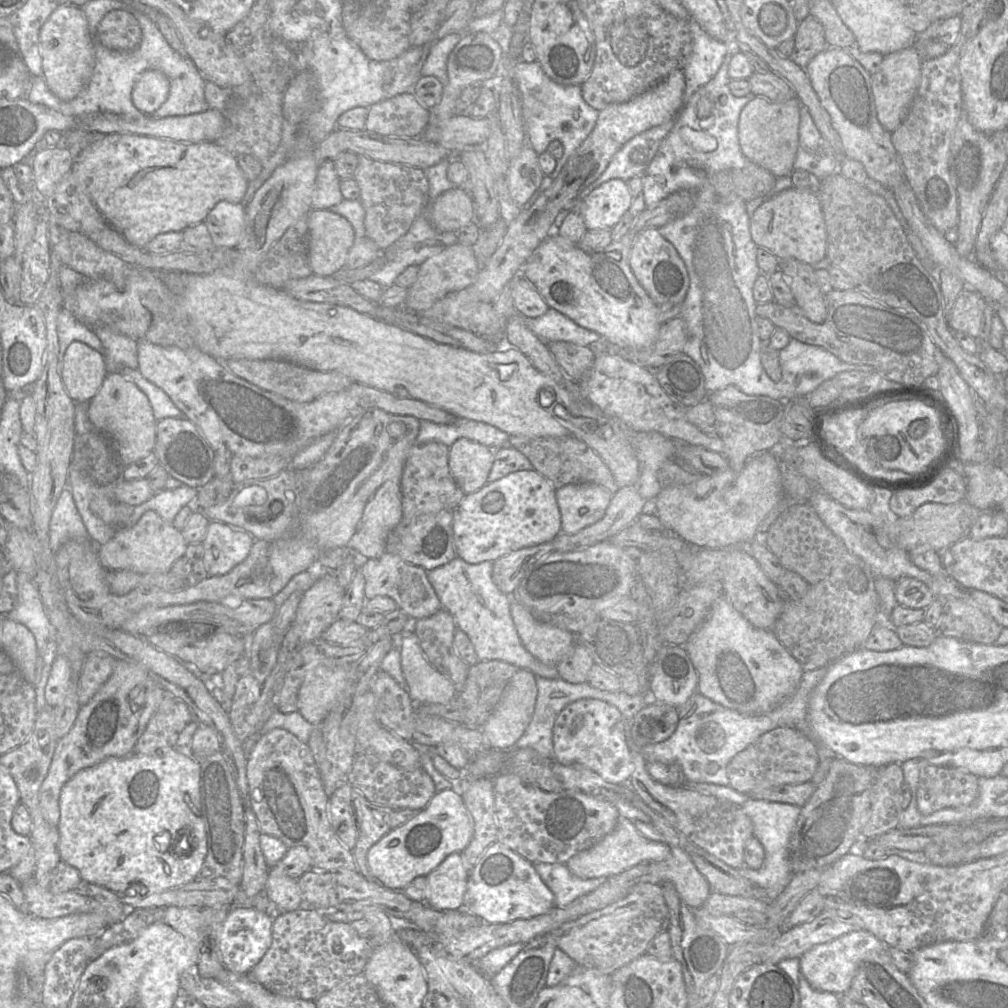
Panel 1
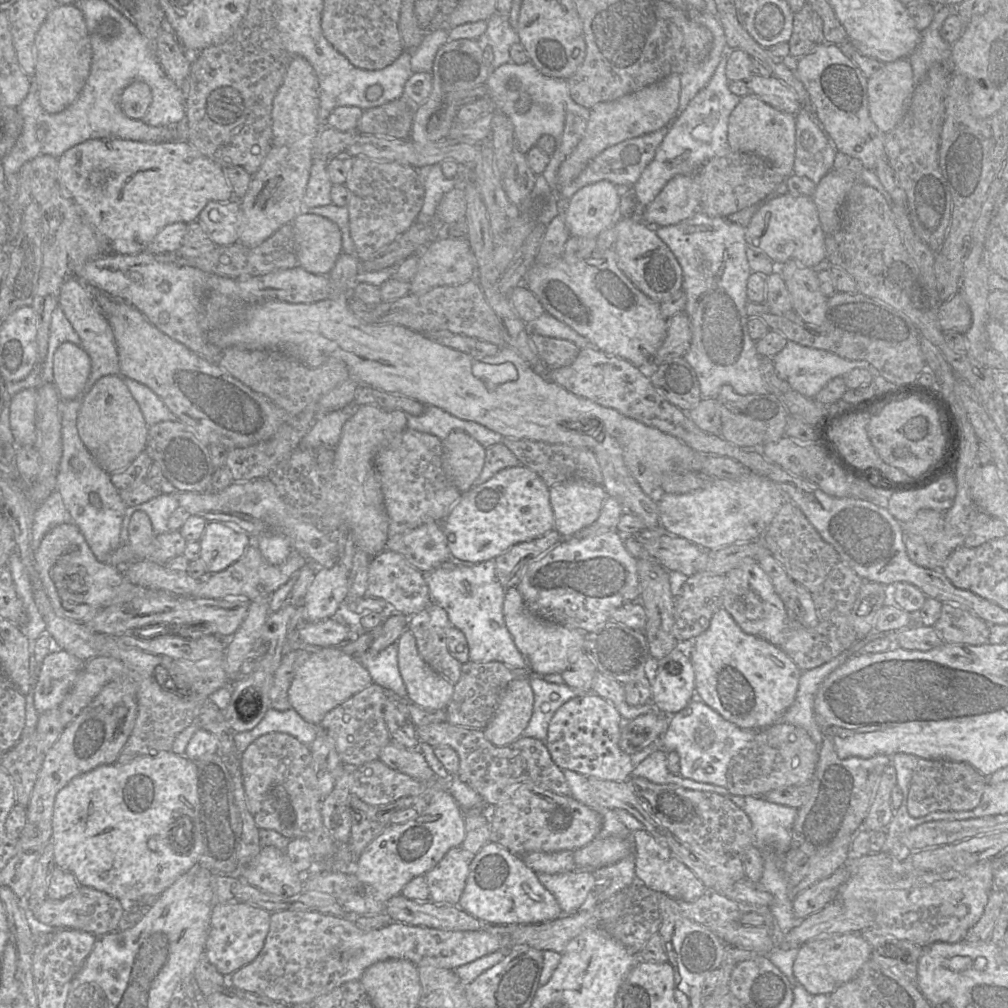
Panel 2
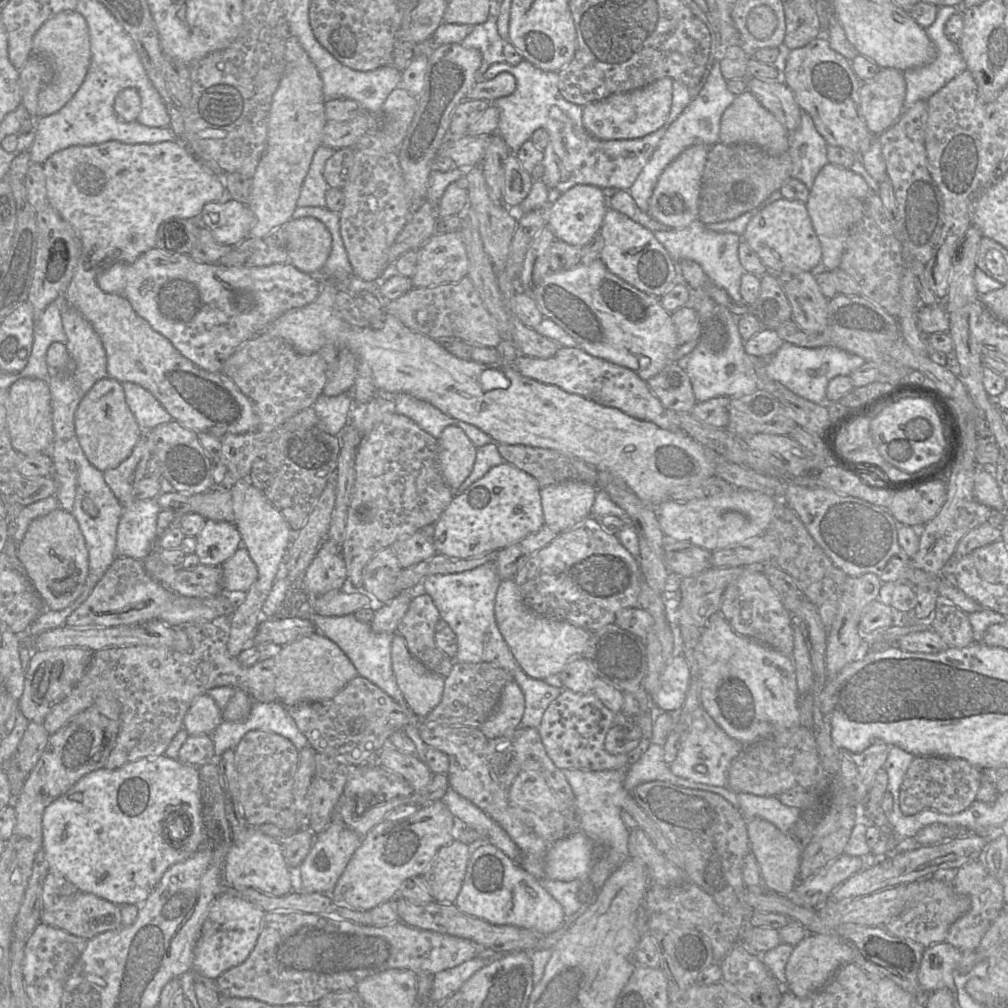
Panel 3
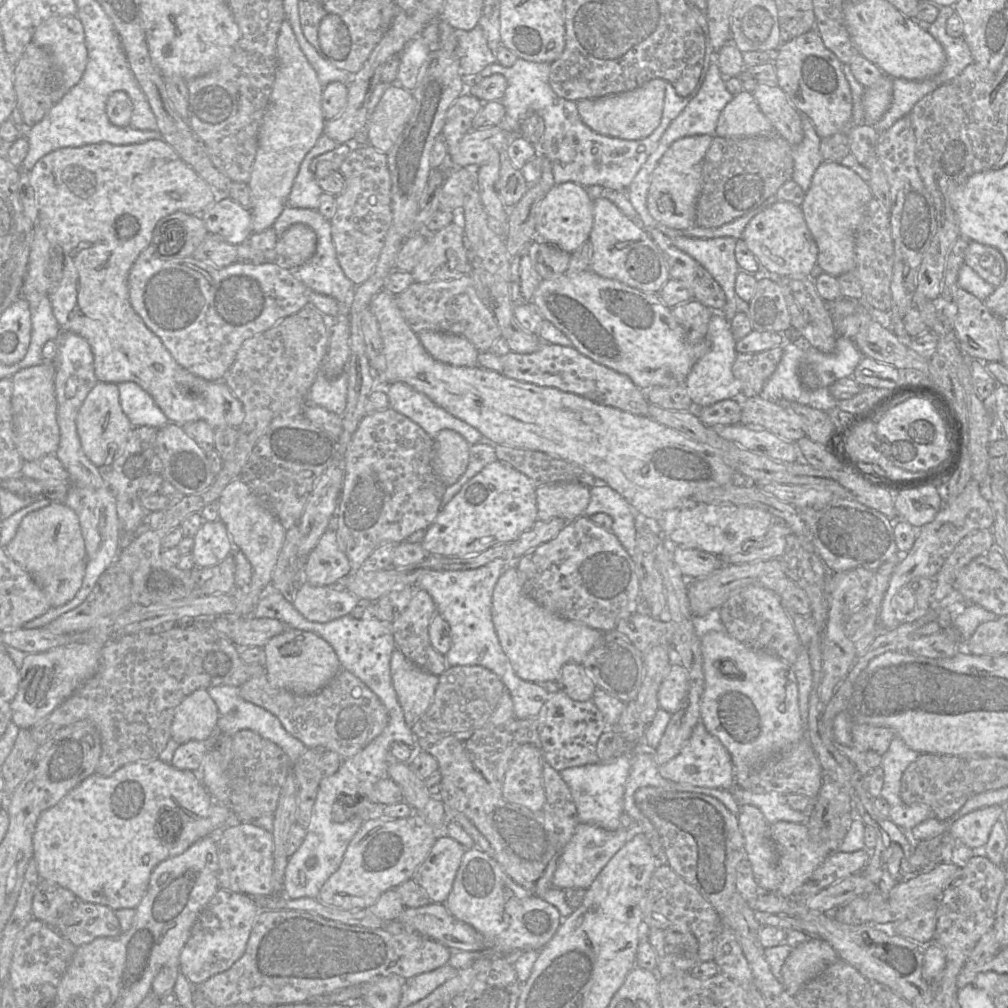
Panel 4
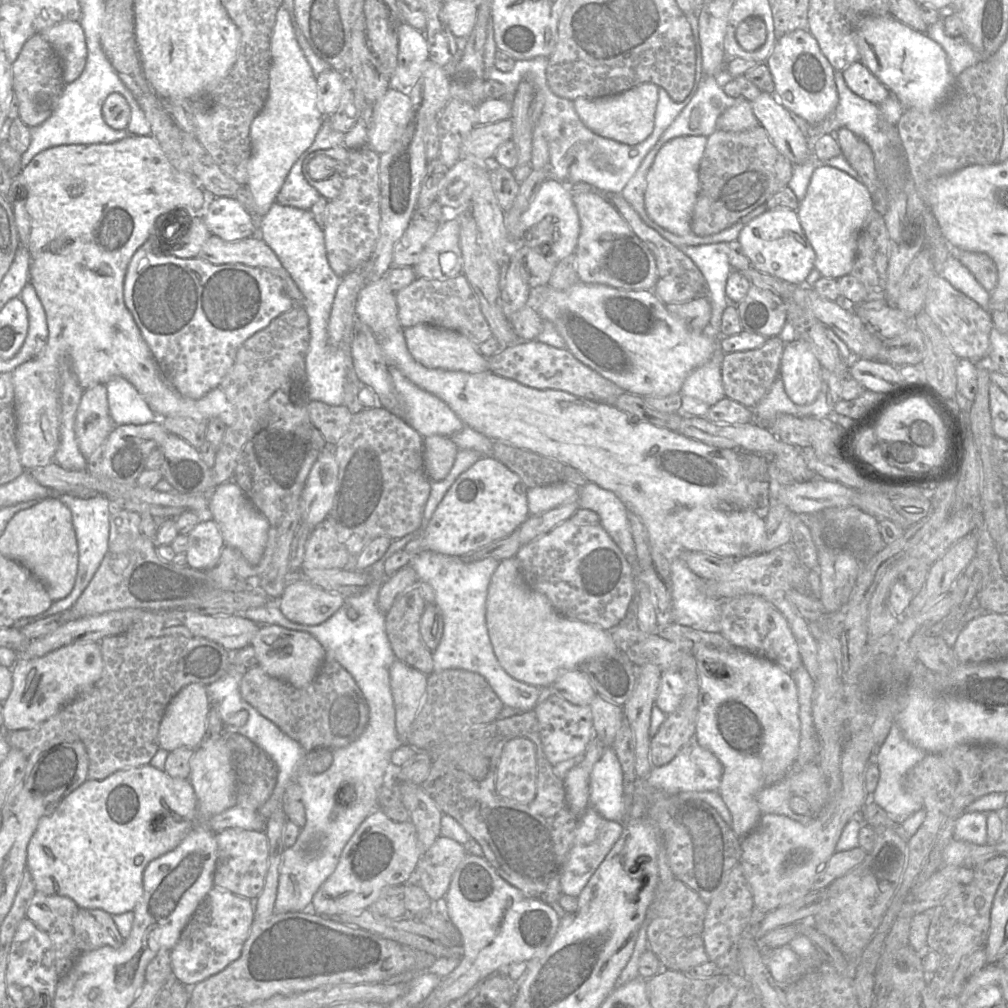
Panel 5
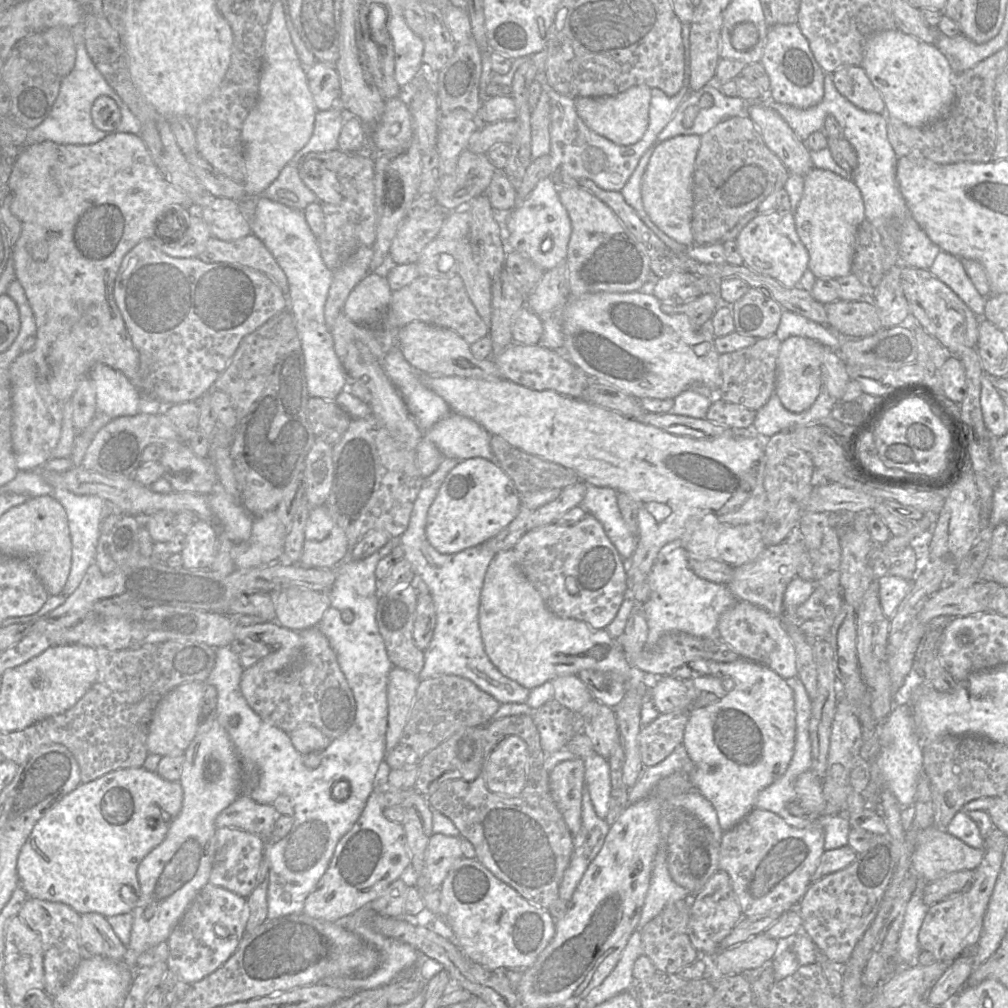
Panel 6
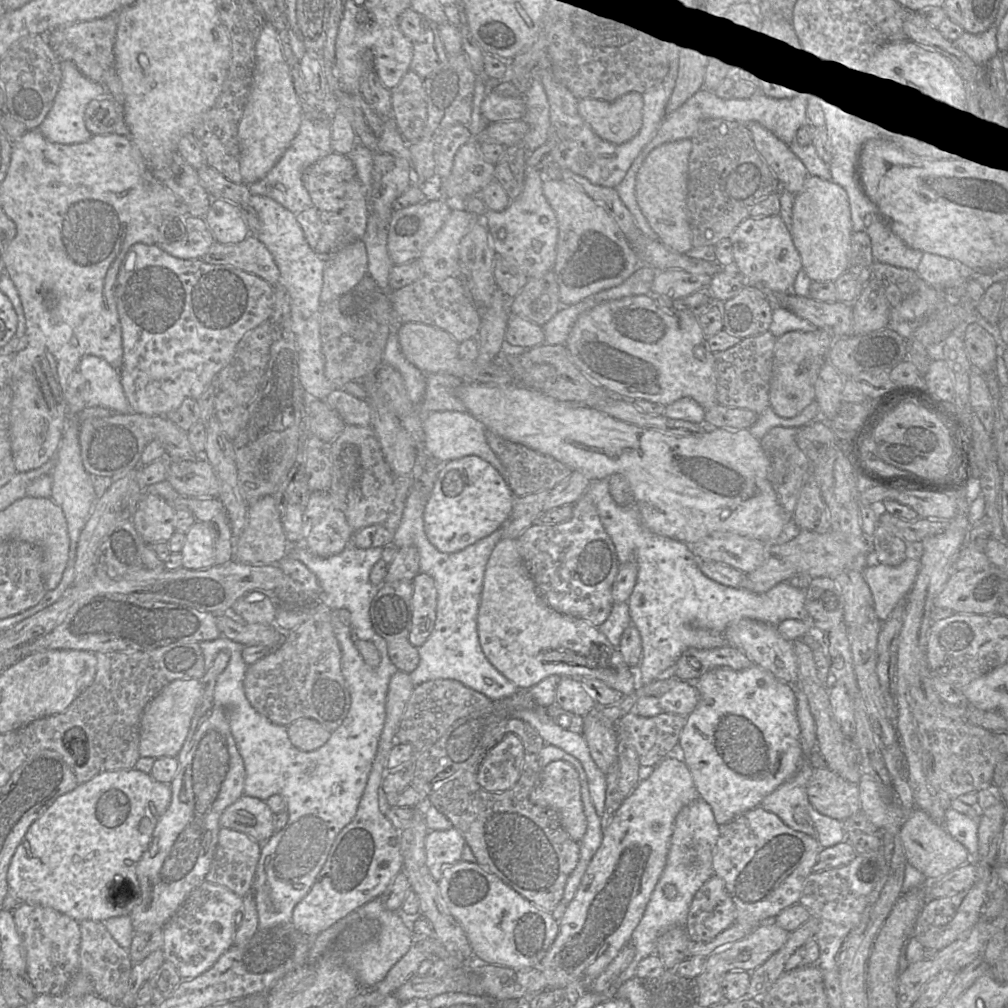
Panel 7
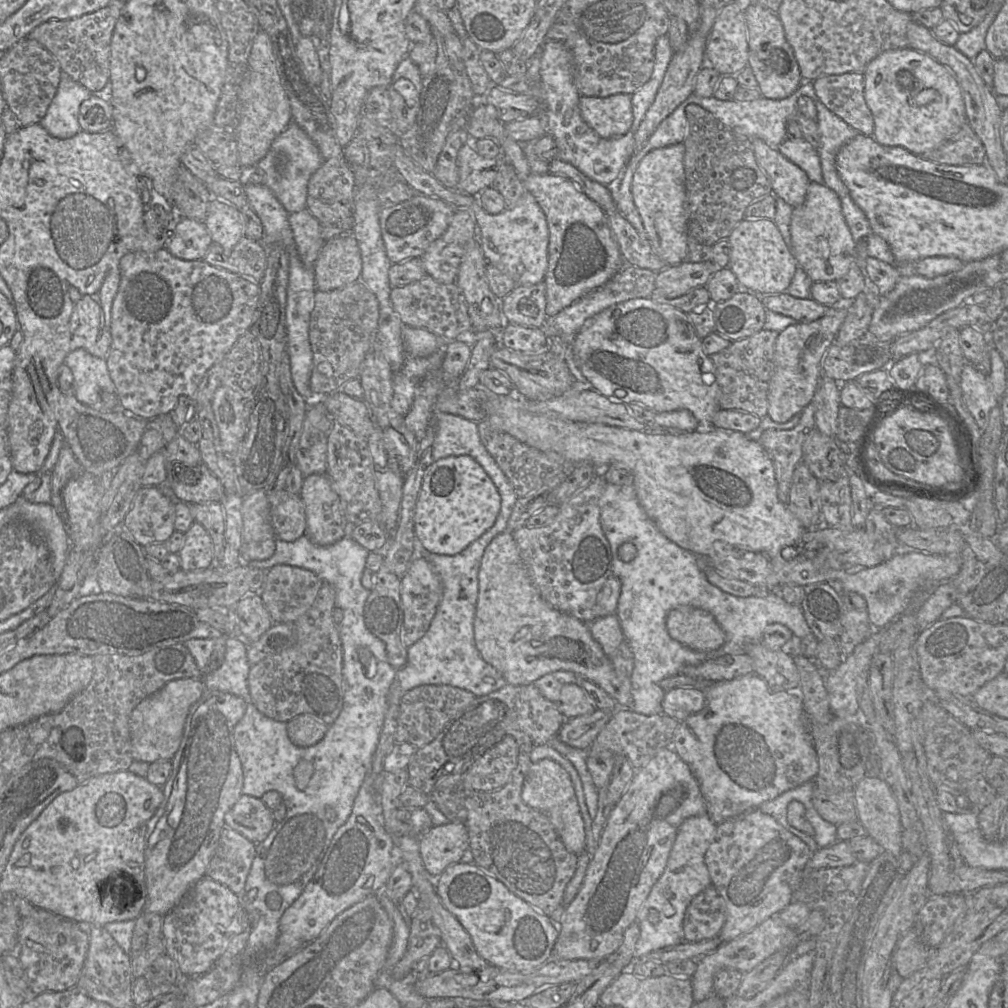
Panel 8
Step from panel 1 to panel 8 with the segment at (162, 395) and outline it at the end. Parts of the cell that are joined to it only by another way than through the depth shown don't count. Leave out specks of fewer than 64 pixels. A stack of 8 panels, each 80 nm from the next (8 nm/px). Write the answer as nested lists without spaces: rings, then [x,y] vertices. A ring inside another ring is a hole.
[[[78,348],[65,357],[64,365],[73,373],[74,397],[82,404],[95,407],[100,401],[102,392],[116,392],[104,358]]]

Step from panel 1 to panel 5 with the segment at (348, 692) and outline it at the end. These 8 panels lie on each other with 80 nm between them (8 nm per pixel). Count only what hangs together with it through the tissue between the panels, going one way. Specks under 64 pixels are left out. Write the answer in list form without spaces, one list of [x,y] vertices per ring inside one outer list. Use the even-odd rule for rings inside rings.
[[[262,625],[250,646],[256,652],[258,665],[266,674],[295,688],[305,688],[314,680],[326,656],[323,645],[311,634],[278,625]]]

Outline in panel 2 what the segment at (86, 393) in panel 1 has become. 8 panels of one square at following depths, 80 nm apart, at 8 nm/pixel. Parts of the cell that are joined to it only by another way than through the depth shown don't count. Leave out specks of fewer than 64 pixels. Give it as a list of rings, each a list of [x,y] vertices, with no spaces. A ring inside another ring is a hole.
[[[64,342],[55,351],[53,376],[61,399],[75,399],[82,395],[91,371],[87,352],[74,343]]]

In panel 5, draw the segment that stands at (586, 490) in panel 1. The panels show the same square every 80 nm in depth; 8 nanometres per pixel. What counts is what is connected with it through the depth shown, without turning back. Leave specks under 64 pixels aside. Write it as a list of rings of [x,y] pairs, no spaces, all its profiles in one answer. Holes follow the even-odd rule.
[[[557,483],[527,490],[530,515],[540,515],[568,502],[579,500],[580,489],[569,483]]]

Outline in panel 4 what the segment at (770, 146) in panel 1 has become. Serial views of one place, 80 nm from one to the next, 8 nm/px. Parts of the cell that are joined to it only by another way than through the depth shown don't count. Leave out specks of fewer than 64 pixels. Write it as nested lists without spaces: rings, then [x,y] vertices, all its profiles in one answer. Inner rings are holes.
[[[742,91],[722,109],[715,128],[718,137],[772,135],[773,126],[761,112],[753,95]]]

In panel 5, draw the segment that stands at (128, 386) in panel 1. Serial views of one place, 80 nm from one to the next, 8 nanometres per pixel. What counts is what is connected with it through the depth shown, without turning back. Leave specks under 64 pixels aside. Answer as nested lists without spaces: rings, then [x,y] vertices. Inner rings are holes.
[[[95,384],[84,389],[75,418],[75,433],[81,453],[89,458],[115,427],[109,414],[107,389]]]

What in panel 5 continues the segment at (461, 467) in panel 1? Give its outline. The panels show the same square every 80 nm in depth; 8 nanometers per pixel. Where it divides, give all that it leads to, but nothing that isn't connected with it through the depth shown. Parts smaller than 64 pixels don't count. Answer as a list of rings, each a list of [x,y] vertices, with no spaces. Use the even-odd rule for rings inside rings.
[[[431,435],[424,438],[424,467],[431,481],[441,481],[451,471],[459,451],[451,437]]]

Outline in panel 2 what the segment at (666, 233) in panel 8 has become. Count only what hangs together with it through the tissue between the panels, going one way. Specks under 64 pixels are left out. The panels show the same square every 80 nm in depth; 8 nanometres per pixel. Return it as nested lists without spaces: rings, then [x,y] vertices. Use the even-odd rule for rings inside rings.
[[[701,169],[690,176],[676,175],[641,211],[640,220],[655,227],[674,225],[698,211],[701,198]]]

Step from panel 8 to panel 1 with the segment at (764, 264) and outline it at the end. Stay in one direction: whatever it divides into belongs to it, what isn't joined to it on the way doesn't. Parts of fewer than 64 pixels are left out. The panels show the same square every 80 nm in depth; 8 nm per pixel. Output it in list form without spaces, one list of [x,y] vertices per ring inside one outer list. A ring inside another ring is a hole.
[[[791,187],[762,203],[750,217],[753,242],[769,250],[780,261],[794,258],[813,265],[826,257],[827,234],[816,193]]]

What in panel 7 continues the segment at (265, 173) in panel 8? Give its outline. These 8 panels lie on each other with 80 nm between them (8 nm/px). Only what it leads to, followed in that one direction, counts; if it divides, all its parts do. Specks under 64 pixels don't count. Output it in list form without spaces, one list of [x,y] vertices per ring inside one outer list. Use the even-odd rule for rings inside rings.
[[[303,118],[297,135],[279,161],[264,178],[248,185],[251,195],[270,197],[296,215],[311,208],[313,203],[303,183],[302,176],[309,166],[333,152],[331,134],[332,126],[326,123],[313,123],[309,119]]]

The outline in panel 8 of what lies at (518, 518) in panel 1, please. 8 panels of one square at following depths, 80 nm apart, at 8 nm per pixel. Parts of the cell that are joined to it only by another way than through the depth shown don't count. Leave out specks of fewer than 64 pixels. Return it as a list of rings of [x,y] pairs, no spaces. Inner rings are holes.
[[[468,455],[445,457],[434,461],[423,476],[414,515],[415,535],[431,553],[456,555],[493,526],[500,507],[501,498],[496,486],[475,459]]]

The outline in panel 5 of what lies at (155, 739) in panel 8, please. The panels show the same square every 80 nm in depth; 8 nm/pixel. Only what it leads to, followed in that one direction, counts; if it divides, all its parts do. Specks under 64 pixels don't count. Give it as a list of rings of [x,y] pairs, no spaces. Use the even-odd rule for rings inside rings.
[[[189,684],[179,691],[167,706],[158,731],[160,749],[173,752],[179,748],[195,749],[207,736],[207,718],[211,701],[206,686]]]

